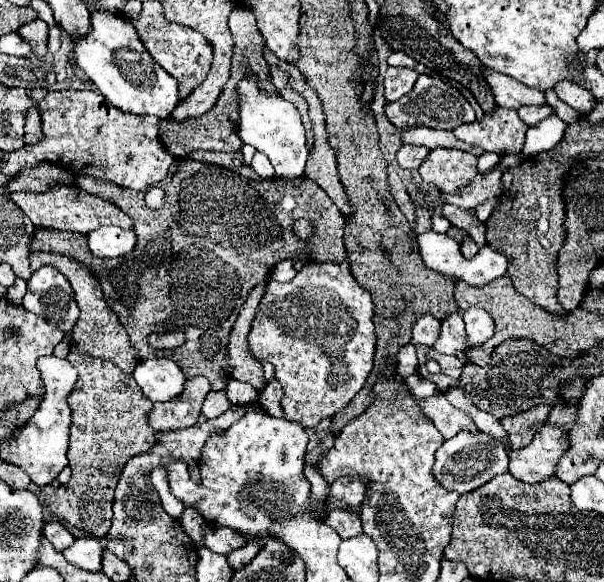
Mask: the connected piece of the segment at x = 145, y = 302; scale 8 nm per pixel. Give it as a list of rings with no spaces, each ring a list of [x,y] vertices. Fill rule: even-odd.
[[[175,159],[175,163],[171,165],[171,171],[169,171],[167,177],[159,183],[159,187],[165,191],[165,199],[163,199],[165,203],[163,203],[161,209],[149,209],[149,207],[145,205],[145,191],[131,191],[131,189],[115,187],[113,183],[97,181],[94,180],[93,177],[81,176],[76,182],[82,191],[85,190],[92,195],[101,197],[101,199],[111,201],[113,205],[117,205],[119,209],[123,209],[127,215],[133,215],[133,221],[135,221],[135,227],[133,227],[133,229],[135,229],[135,233],[137,233],[137,237],[139,237],[135,251],[131,251],[131,253],[127,253],[127,255],[123,255],[123,257],[117,257],[117,259],[95,257],[95,255],[89,251],[89,247],[87,247],[87,237],[83,239],[83,235],[79,235],[79,233],[73,233],[73,231],[55,231],[55,229],[49,229],[49,227],[37,227],[37,231],[35,231],[35,235],[33,235],[33,241],[31,241],[31,251],[53,251],[53,253],[69,255],[71,259],[77,259],[79,263],[83,263],[85,267],[89,267],[91,273],[93,273],[93,275],[97,277],[97,281],[101,283],[101,289],[103,289],[103,295],[105,295],[107,303],[109,303],[111,309],[119,315],[123,327],[125,327],[127,333],[129,333],[131,345],[137,349],[137,353],[139,353],[141,359],[153,359],[153,357],[161,357],[161,355],[163,355],[163,351],[155,351],[155,349],[151,349],[151,347],[147,345],[147,335],[149,335],[151,331],[155,331],[155,329],[169,329],[169,325],[171,325],[171,327],[179,327],[179,329],[185,333],[187,341],[185,341],[183,347],[179,347],[179,349],[173,351],[173,359],[179,361],[179,367],[181,367],[181,371],[185,373],[187,379],[189,379],[189,377],[203,375],[203,377],[211,383],[211,391],[223,391],[223,389],[225,389],[227,379],[231,377],[231,367],[229,367],[229,363],[227,363],[227,337],[229,337],[229,333],[231,333],[231,327],[233,327],[233,323],[235,323],[235,319],[237,319],[237,315],[239,315],[239,311],[241,311],[241,307],[243,307],[247,295],[253,291],[253,287],[257,287],[257,285],[263,283],[263,281],[267,281],[267,271],[269,271],[277,261],[283,261],[283,259],[297,259],[299,253],[309,253],[309,255],[311,255],[311,261],[333,261],[333,263],[343,263],[343,259],[347,259],[347,251],[345,251],[345,245],[343,245],[343,225],[345,225],[345,217],[341,215],[341,211],[337,209],[337,205],[327,197],[327,193],[325,193],[315,181],[311,181],[311,179],[307,179],[307,177],[299,177],[299,179],[293,179],[293,181],[277,179],[277,177],[273,177],[273,179],[269,179],[269,181],[249,181],[249,179],[237,175],[237,173],[231,173],[231,171],[223,169],[223,167],[215,167],[215,165],[207,165],[207,163],[195,163],[195,161],[191,161],[191,159]],[[297,219],[307,219],[307,221],[313,225],[313,235],[311,235],[311,239],[303,241],[303,239],[295,237],[295,233],[293,233],[293,223],[295,223]]]

